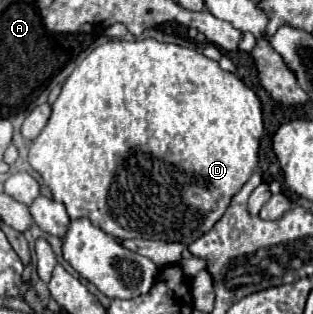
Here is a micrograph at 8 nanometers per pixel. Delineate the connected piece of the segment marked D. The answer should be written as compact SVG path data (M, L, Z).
M141 39L141 41L109 41L97 47L65 81L61 87L61 95L51 105L51 117L41 131L41 135L33 141L29 149L29 165L41 175L43 183L51 189L53 199L63 203L71 219L87 217L103 229L105 233L113 235L115 239L161 239L161 241L177 241L177 243L193 243L201 233L207 233L225 213L231 197L245 185L251 177L253 169L257 167L257 153L259 153L259 137L263 133L263 113L257 95L233 73L227 73L219 67L219 63L207 59L203 53L193 49L159 43L155 39Z

